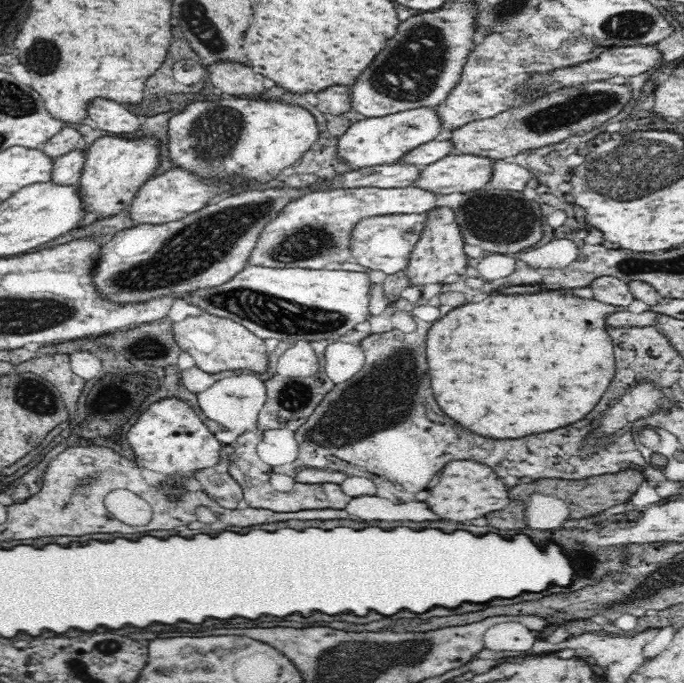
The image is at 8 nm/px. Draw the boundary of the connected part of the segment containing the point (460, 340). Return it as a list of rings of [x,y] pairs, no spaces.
[[[558,287],[530,296],[496,293],[480,298],[484,300],[451,308],[427,332],[432,390],[446,415],[464,427],[468,424],[472,432],[496,439],[546,432],[584,418],[615,375],[614,345],[606,331],[606,318],[626,307],[560,293]]]

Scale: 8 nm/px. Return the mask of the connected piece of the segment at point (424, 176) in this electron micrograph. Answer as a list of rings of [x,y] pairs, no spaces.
[[[454,153],[442,160],[421,166],[414,186],[434,194],[467,194],[488,185],[494,160],[470,154]]]

